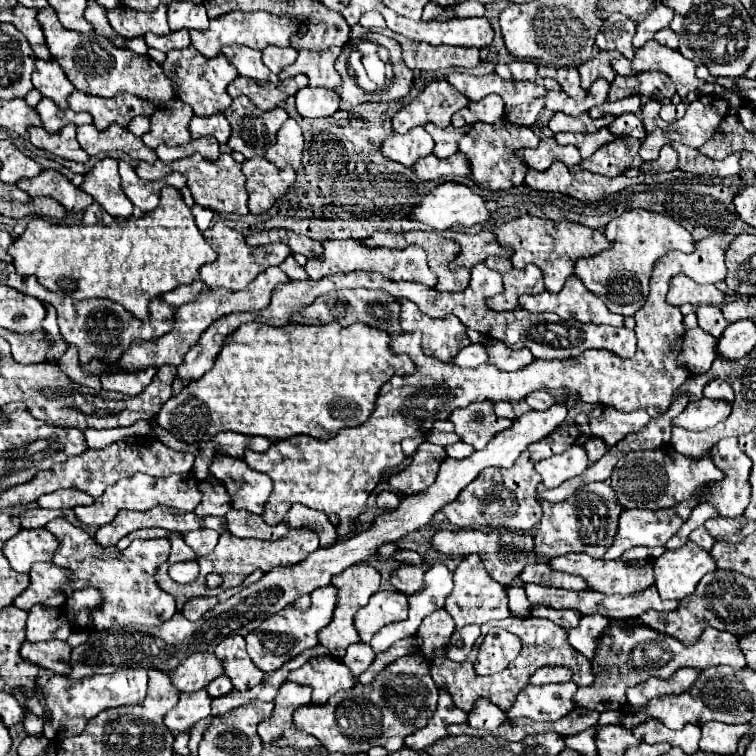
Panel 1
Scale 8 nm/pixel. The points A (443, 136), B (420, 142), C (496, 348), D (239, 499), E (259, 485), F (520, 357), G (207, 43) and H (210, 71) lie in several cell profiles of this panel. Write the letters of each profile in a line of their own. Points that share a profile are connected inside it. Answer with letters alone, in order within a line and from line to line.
A
B
C F
D E
G
H

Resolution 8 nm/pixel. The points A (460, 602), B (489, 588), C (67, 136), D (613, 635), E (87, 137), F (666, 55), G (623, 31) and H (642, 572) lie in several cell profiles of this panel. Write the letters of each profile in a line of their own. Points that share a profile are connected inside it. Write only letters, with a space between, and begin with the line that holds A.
A B
C
D
E
F
G
H

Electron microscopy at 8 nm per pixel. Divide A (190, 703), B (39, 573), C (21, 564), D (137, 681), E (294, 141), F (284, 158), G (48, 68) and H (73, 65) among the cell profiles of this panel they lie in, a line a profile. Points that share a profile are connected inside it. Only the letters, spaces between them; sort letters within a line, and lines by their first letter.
A
B
C
D
E F
G
H

